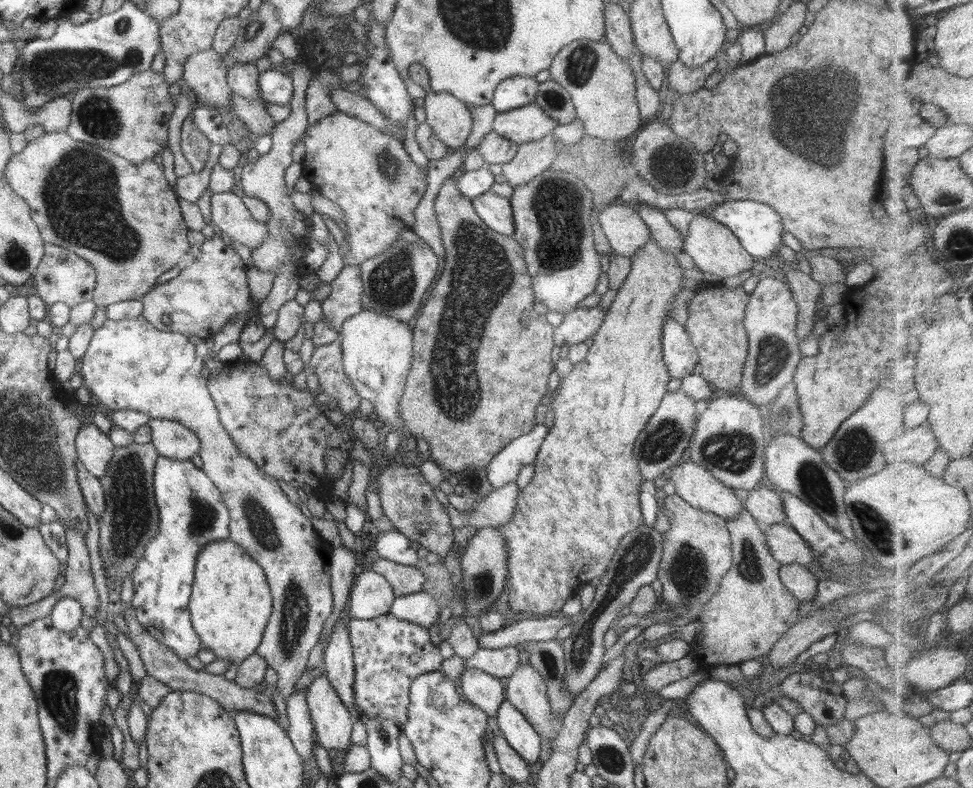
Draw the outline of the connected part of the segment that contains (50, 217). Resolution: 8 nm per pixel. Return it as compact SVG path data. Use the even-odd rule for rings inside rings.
M52 132L45 133L31 142L27 142L27 146L22 152L13 154L6 165L5 175L13 191L18 196L23 197L23 200L28 204L30 217L36 223L42 240L45 243L55 244L56 246L75 252L95 268L97 283L93 292L93 301L97 306L107 307L109 304L116 304L125 300L141 300L155 286L156 280L158 280L161 274L164 274L167 270L179 268L188 259L189 254L193 250L187 239L189 228L182 217L178 198L176 198L174 191L168 185L168 181L164 177L163 167L159 161L145 160L140 166L136 166L129 160L114 154L112 151L73 140L66 132Z

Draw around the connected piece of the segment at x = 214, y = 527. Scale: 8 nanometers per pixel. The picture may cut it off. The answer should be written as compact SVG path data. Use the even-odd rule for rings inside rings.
M159 456L155 464L153 476L156 506L159 512L159 531L144 549L144 557L138 560L132 581L134 582L134 595L132 607L136 609L136 621L146 629L160 644L171 648L178 658L186 660L190 656L196 656L200 649L204 648L199 636L196 635L191 624L189 600L194 583L195 564L200 550L206 544L222 539L228 539L229 512L222 502L222 495L215 487L208 475L191 460L180 461Z

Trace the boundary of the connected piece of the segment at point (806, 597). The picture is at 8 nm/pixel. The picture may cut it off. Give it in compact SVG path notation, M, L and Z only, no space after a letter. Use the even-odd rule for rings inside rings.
M788 564L779 568L782 585L792 593L800 603L812 602L817 596L818 581L804 566Z

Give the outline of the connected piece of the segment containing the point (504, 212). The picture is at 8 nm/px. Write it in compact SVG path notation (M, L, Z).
M488 191L476 196L471 202L476 215L484 221L490 230L507 237L513 236L515 228L508 198L502 198L497 193Z

